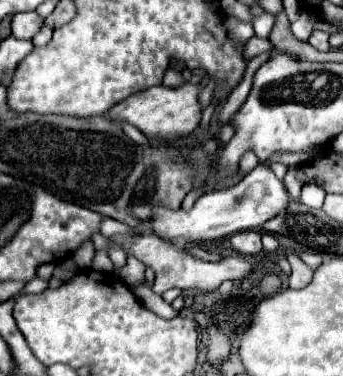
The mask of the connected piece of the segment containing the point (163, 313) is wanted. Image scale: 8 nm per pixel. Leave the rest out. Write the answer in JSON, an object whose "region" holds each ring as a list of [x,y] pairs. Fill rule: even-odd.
{"region":[[[137,284],[137,286],[133,286],[131,290],[133,290],[133,292],[137,294],[137,298],[139,298],[151,312],[155,312],[157,316],[171,320],[173,316],[179,314],[171,304],[167,304],[161,296],[157,296],[157,294],[151,290],[151,286],[147,286],[147,284]]]}

